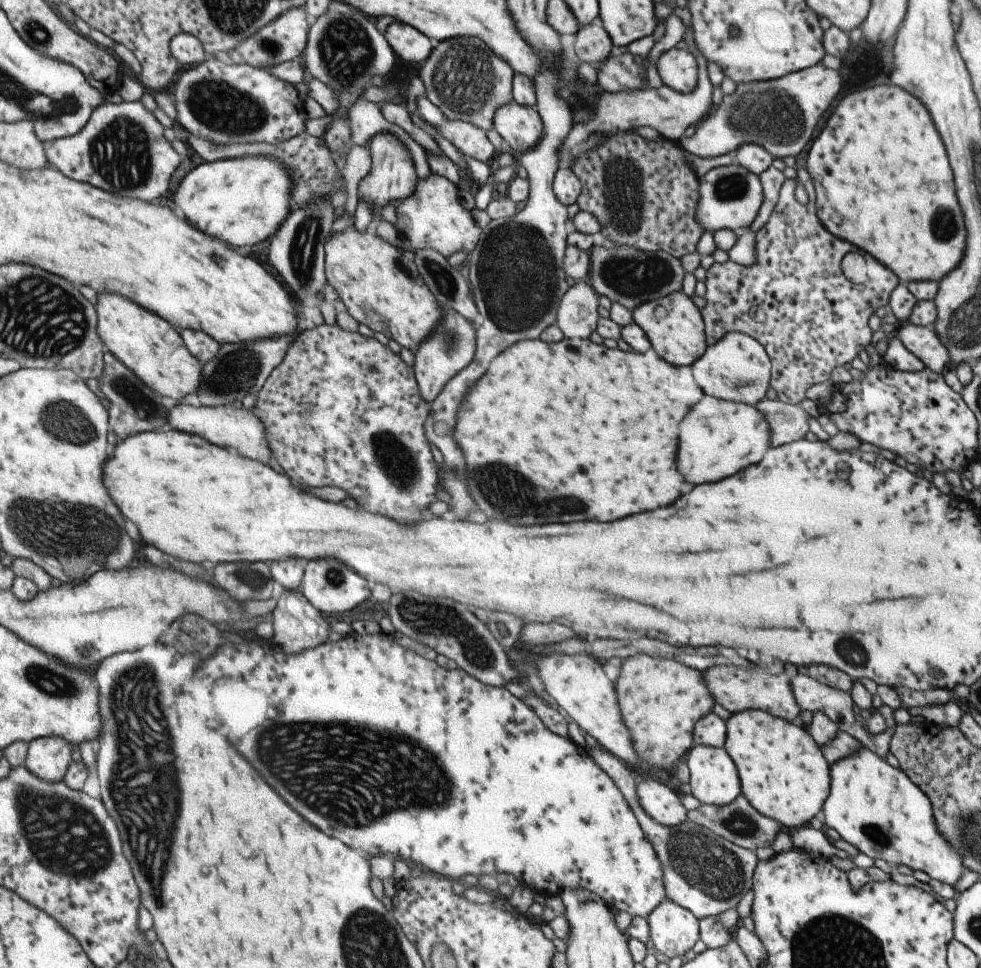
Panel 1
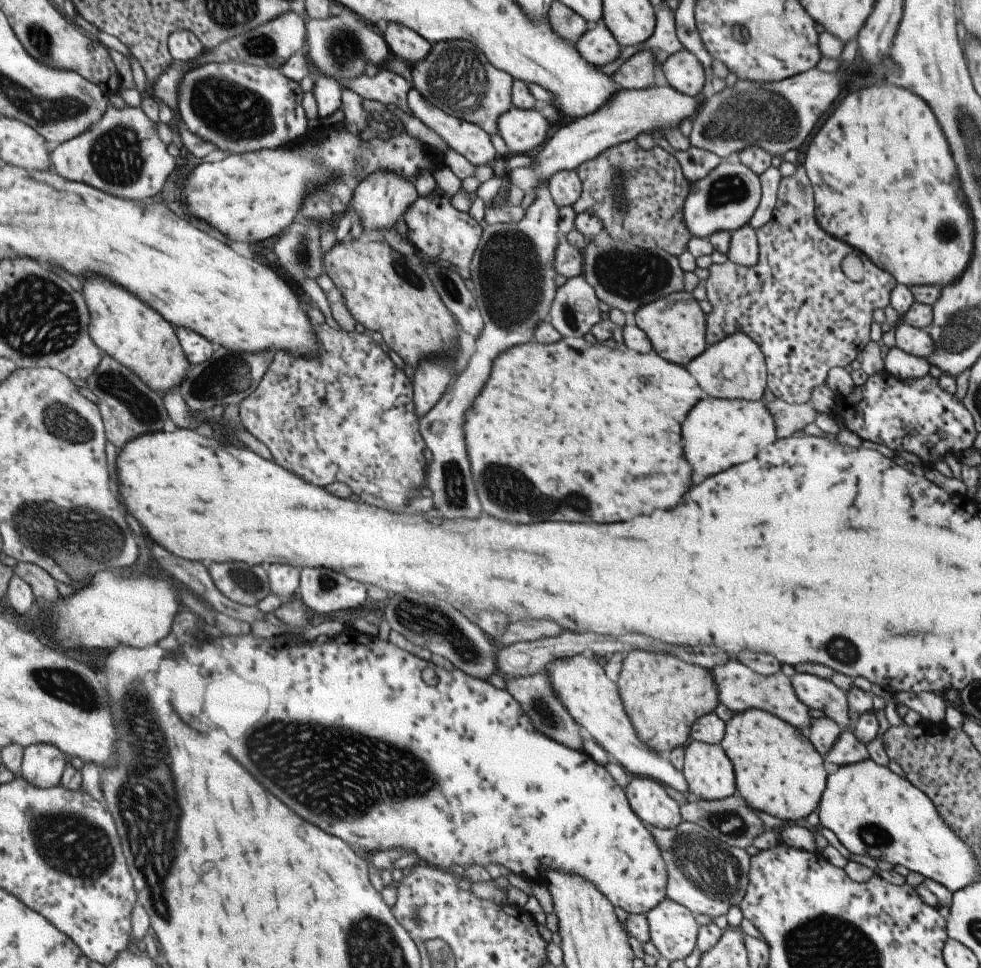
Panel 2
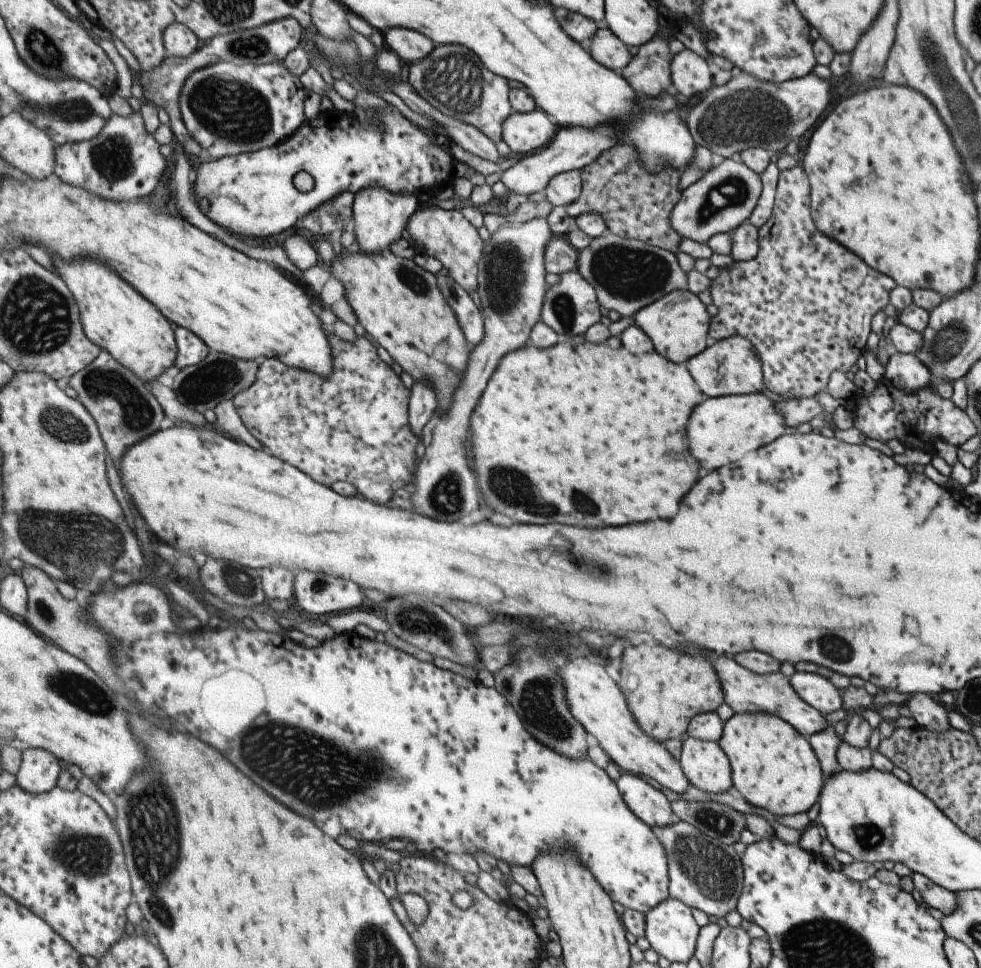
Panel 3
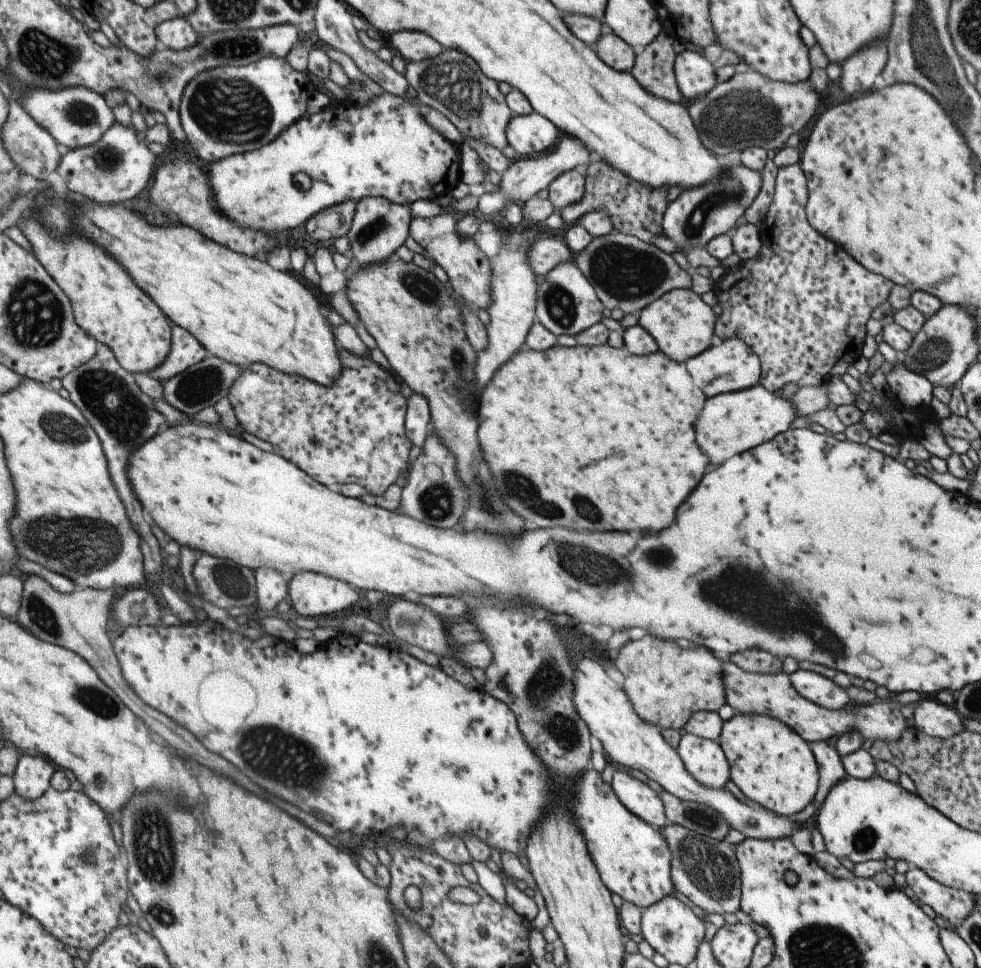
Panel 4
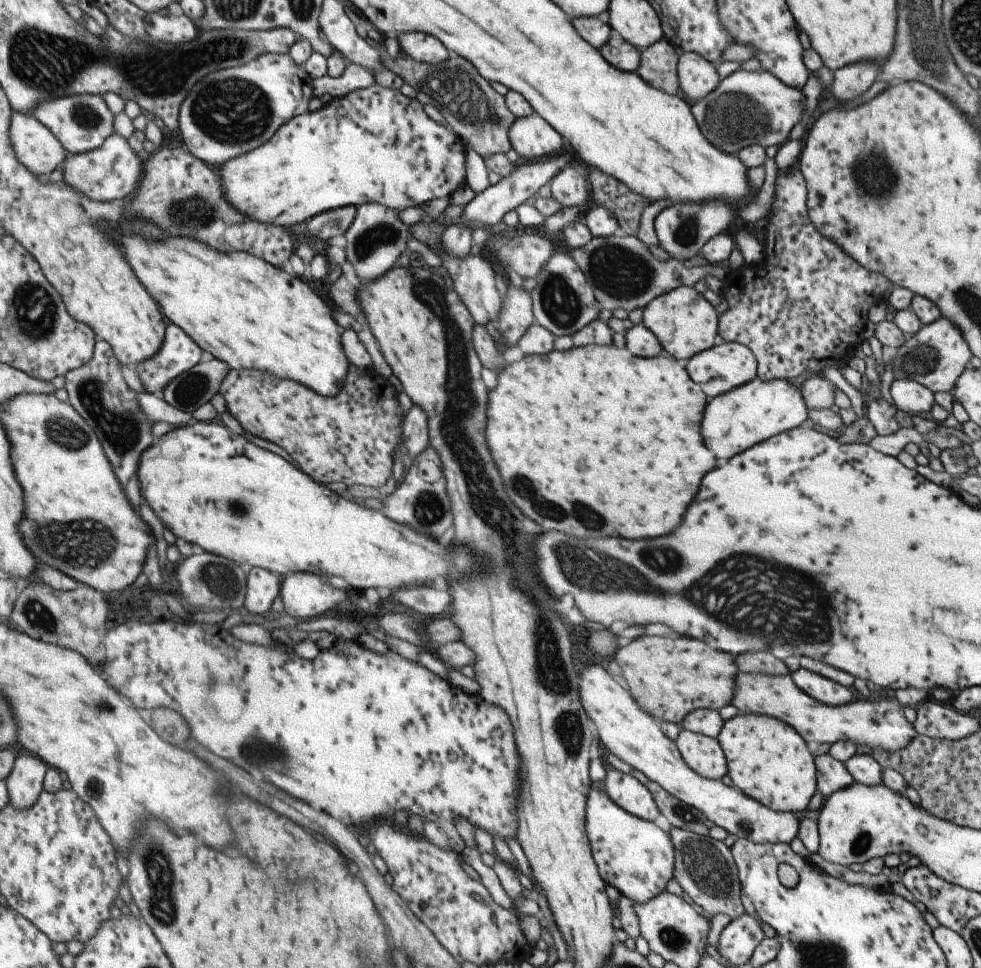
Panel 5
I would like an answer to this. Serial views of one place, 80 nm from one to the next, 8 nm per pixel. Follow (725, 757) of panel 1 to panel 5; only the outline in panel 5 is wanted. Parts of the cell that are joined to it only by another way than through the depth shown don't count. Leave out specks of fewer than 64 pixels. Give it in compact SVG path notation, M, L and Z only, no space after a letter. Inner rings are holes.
M681 728L674 743L683 762L699 776L719 781L728 771L726 758L716 738Z

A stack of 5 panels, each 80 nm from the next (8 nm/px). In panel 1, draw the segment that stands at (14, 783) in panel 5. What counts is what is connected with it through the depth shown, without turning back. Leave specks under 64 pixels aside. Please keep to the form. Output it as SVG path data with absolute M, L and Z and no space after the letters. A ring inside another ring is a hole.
M44 736L28 742L23 765L44 781L61 781L71 762L73 746L60 736Z

